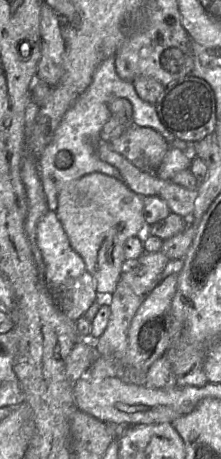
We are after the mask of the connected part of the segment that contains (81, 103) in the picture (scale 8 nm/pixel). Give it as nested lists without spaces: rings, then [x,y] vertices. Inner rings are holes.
[[[110,56],[97,67],[93,80],[88,89],[75,101],[63,116],[59,126],[56,128],[51,141],[40,153],[38,158],[38,171],[43,186],[44,194],[49,210],[56,211],[58,207],[58,193],[64,184],[76,181],[85,175],[100,172],[117,179],[121,179],[118,169],[102,161],[95,148],[94,141],[111,118],[112,113],[109,103],[115,98],[124,98],[132,106],[132,124],[139,127],[148,127],[160,133],[168,142],[170,147],[191,151],[189,143],[176,138],[160,121],[156,105],[142,100],[137,94],[132,82],[120,78],[116,71],[116,58]],[[60,151],[68,151],[72,156],[72,163],[68,168],[60,169],[56,166],[56,156]]]

